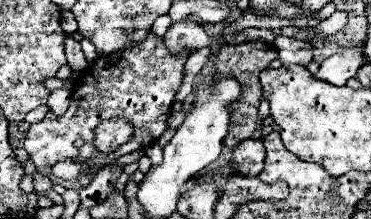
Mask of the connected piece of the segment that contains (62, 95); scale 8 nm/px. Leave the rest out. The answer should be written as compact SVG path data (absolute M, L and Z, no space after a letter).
M60 88L53 90L48 98L47 106L56 115L61 117L69 107L72 92Z

